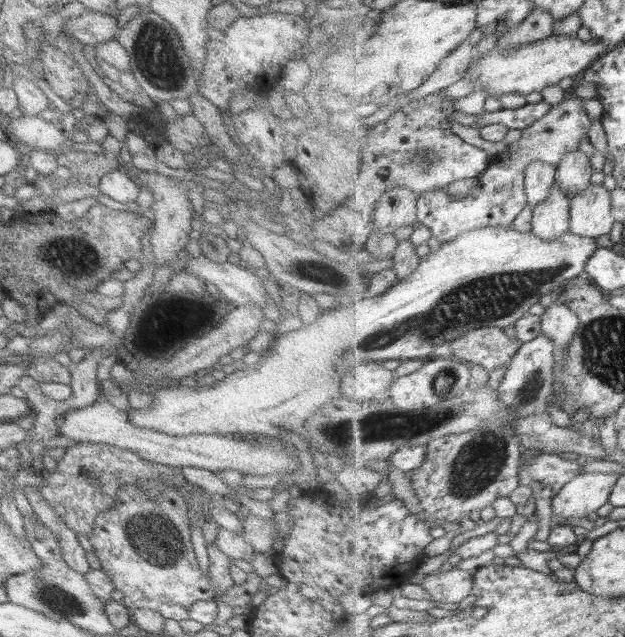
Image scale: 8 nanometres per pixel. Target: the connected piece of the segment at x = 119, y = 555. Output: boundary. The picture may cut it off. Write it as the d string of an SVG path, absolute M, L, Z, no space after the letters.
M124 487L116 493L116 505L94 517L92 533L87 539L94 556L99 560L100 570L109 576L113 589L122 593L119 604L130 613L134 609L146 609L164 618L179 621L187 618L188 609L198 600L210 600L215 596L194 558L189 524L184 492L166 487L152 499L147 499L142 489Z

